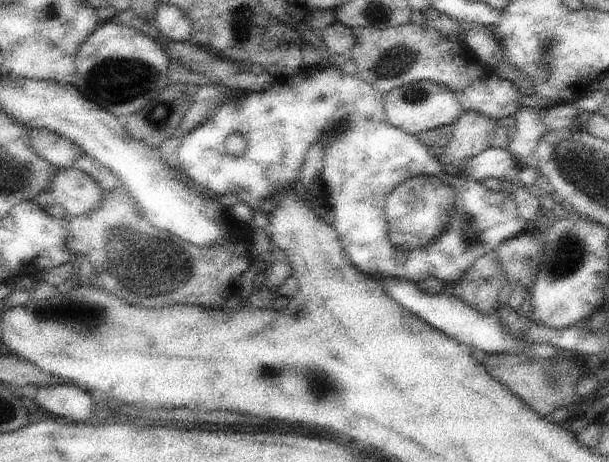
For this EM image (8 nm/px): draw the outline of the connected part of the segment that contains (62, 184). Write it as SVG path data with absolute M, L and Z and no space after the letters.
M75 167L59 168L51 181L54 203L57 215L88 215L99 209L103 201L103 189L93 177L89 177Z

